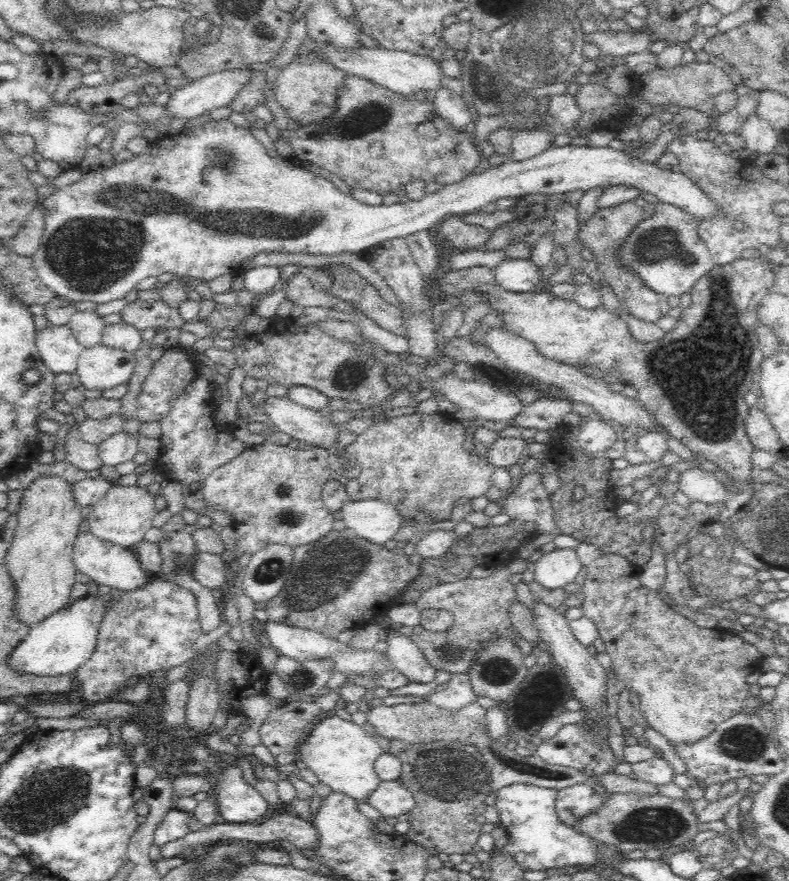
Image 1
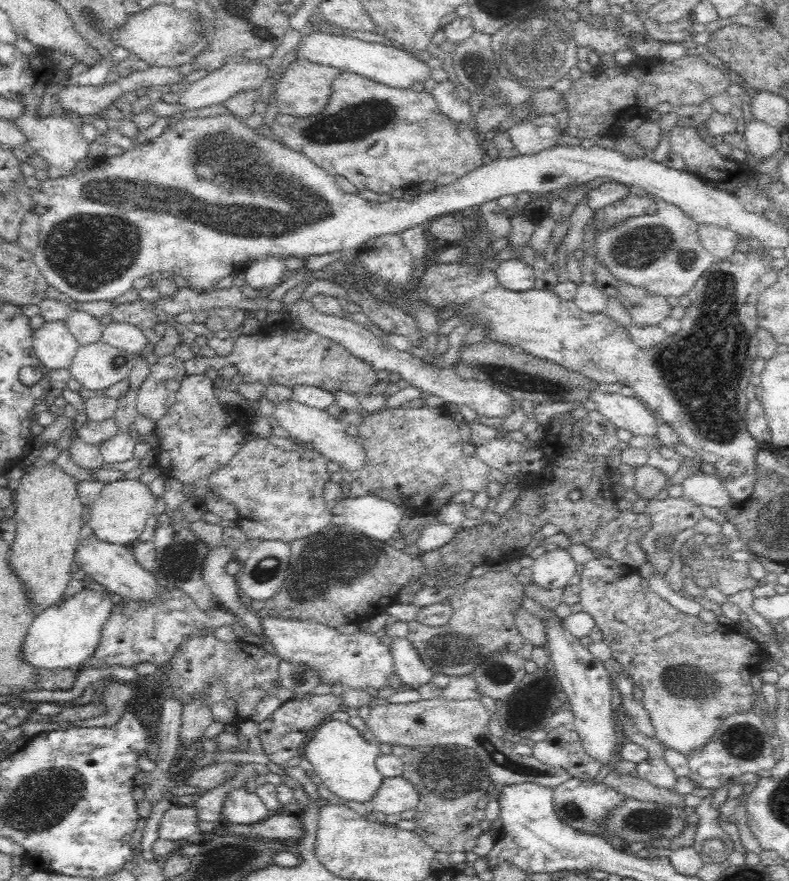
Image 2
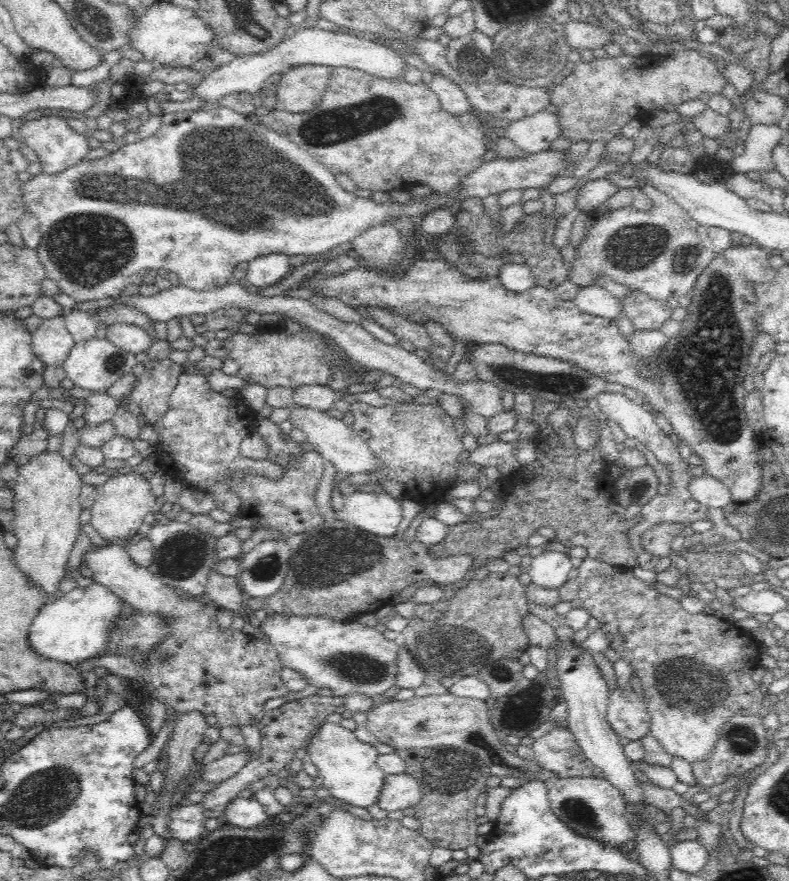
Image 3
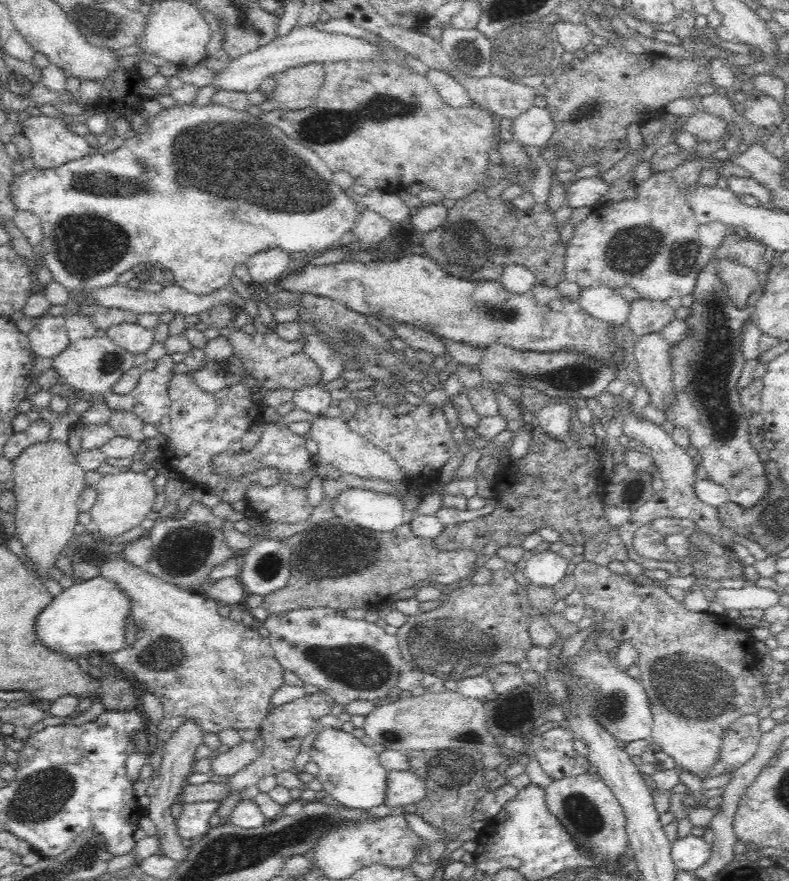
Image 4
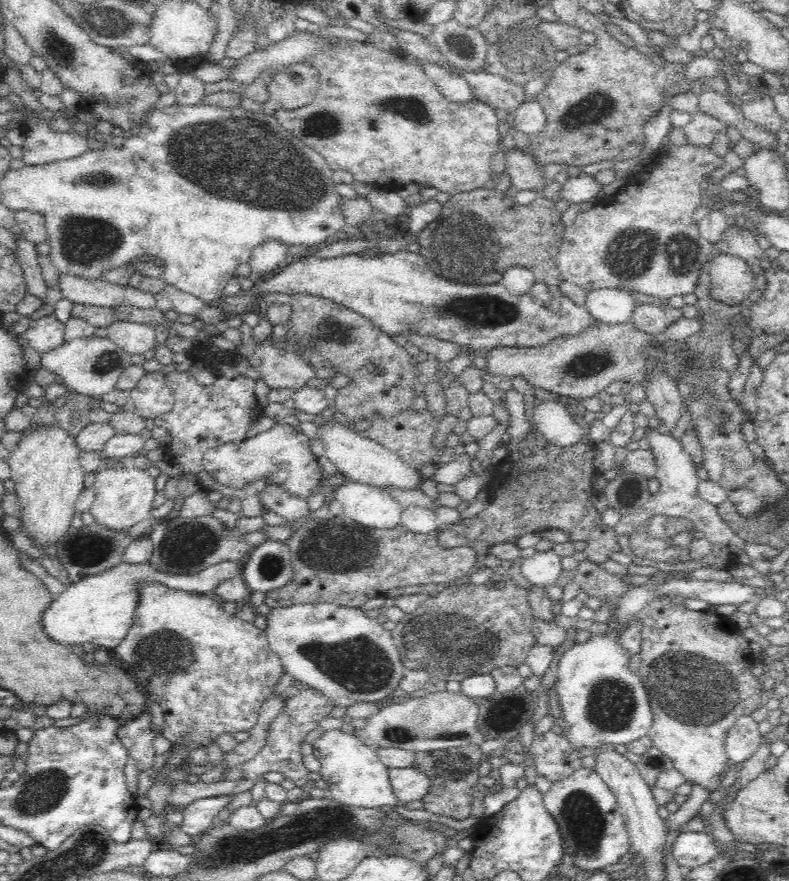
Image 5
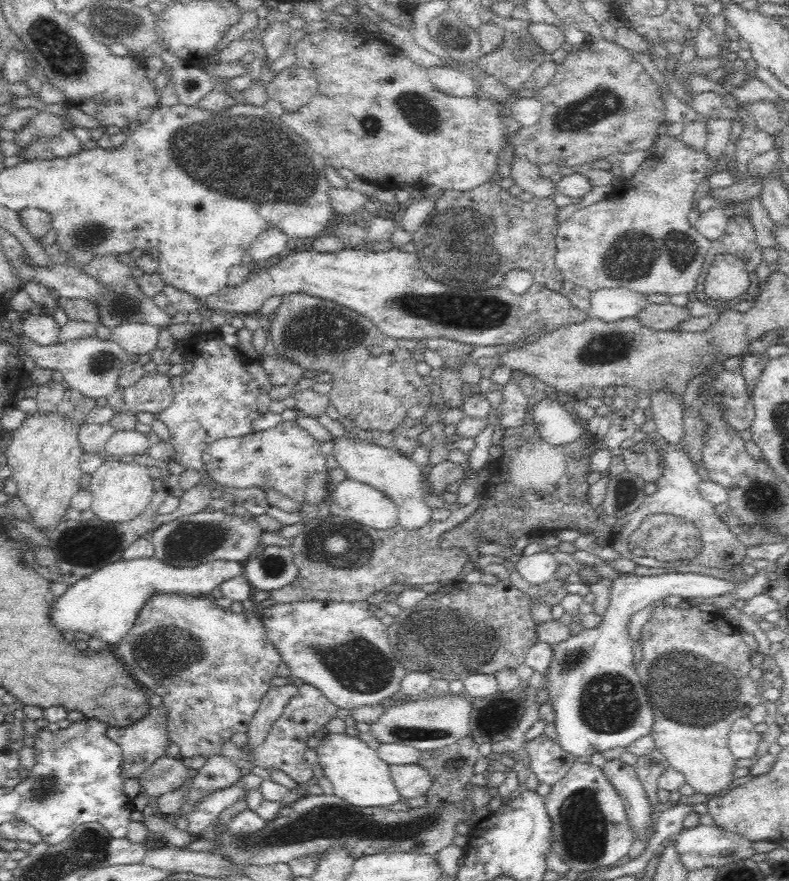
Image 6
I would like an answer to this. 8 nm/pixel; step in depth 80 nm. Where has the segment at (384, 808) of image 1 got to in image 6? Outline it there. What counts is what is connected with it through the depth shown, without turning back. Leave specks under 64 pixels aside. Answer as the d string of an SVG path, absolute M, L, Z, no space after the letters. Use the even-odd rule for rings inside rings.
M417 764L390 766L390 774L403 805L411 798L425 796L433 778Z

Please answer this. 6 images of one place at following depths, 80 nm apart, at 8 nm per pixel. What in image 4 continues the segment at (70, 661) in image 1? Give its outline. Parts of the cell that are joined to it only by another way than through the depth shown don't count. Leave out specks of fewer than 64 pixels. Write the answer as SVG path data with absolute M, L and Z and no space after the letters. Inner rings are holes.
M98 575L80 584L74 583L52 599L36 620L36 638L52 652L66 654L75 660L79 655L89 656L92 652L100 655L115 653L126 646L124 626L128 612L126 594Z

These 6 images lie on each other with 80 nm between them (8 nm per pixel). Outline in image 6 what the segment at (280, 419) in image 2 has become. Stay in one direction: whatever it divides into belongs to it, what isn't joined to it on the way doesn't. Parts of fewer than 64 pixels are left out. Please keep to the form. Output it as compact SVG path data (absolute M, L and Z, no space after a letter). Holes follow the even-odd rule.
M346 436L335 437L334 447L330 454L342 471L346 473L346 478L368 484L387 494L397 506L398 525L405 530L420 530L430 526L432 521L432 509L424 502L425 494L422 491L421 469L404 455L398 454L388 445L374 444Z

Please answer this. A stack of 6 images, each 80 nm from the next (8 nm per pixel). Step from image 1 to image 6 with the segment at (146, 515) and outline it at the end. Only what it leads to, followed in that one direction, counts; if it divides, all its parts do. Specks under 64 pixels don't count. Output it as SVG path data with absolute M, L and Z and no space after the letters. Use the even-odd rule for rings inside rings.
M107 459L98 470L94 471L88 486L92 493L92 511L96 518L108 524L122 524L138 520L150 504L155 493L149 468L140 464L124 464L117 459Z

